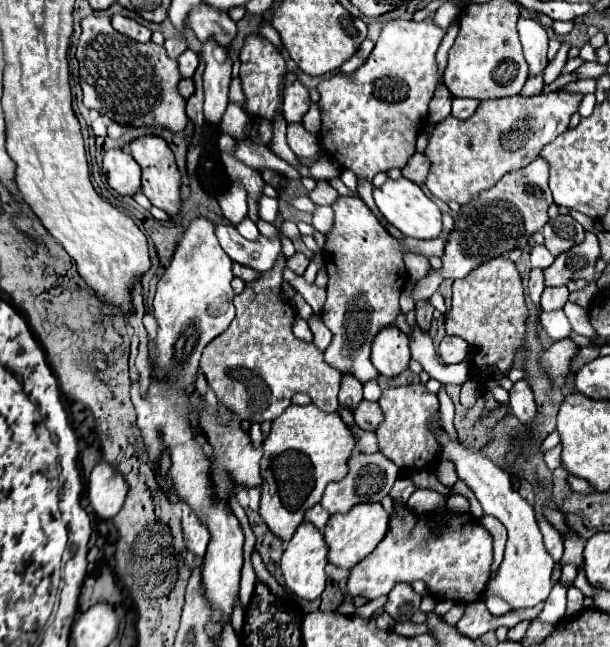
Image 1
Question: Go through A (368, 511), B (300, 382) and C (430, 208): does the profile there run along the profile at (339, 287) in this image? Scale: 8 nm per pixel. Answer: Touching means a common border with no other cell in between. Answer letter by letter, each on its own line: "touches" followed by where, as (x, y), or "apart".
A: apart
B: touches (330, 365)
C: touches (429, 238)

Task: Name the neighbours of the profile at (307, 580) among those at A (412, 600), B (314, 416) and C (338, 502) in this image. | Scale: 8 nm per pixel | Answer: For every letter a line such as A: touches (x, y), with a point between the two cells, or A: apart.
A: apart
B: touches (294, 532)
C: apart

